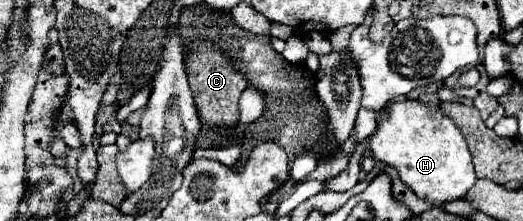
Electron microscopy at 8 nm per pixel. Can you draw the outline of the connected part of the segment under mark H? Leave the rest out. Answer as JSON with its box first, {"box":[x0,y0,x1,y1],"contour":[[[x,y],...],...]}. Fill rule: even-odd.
{"box":[368,100,476,204],"contour":[[[406,100],[380,108],[368,148],[376,160],[396,168],[402,182],[430,204],[458,200],[476,182],[466,140],[460,128],[442,112],[440,104],[428,106],[418,100]]]}

